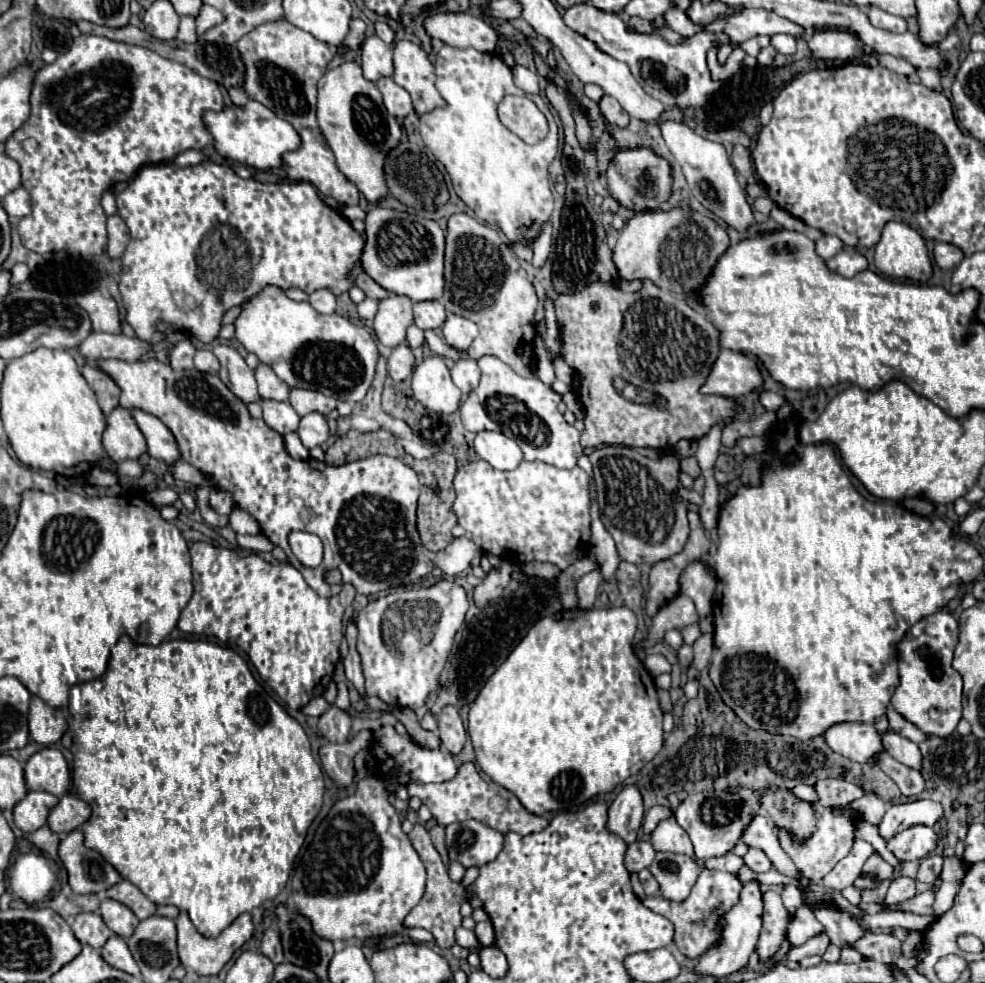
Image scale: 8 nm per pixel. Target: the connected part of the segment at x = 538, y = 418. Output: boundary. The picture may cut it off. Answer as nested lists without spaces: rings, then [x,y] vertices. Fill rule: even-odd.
[[[481,357],[477,363],[481,369],[481,381],[459,407],[465,429],[473,433],[485,429],[499,431],[509,439],[515,439],[527,461],[543,461],[563,469],[575,467],[583,447],[579,443],[579,431],[569,425],[557,409],[561,397],[537,377],[519,377],[501,359]]]

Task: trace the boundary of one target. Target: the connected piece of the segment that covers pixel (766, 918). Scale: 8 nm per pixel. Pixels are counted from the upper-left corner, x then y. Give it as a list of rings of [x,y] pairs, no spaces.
[[[765,891],[763,893],[763,929],[757,941],[757,955],[761,963],[767,963],[783,945],[787,939],[787,925],[789,925],[789,913],[781,903],[781,897],[777,891]]]

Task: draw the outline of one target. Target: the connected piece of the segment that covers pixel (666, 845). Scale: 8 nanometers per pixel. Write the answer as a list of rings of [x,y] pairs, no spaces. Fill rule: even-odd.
[[[675,817],[661,821],[657,825],[657,829],[651,833],[651,845],[655,847],[655,851],[671,851],[671,853],[681,853],[681,855],[689,855],[691,859],[695,859],[693,853],[693,845],[689,835],[675,823]]]

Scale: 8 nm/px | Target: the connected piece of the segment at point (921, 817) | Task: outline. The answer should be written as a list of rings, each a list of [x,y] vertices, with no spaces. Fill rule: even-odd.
[[[919,799],[911,803],[899,803],[887,809],[883,821],[879,823],[879,833],[887,841],[913,825],[933,827],[941,817],[943,817],[943,805],[937,801]]]

